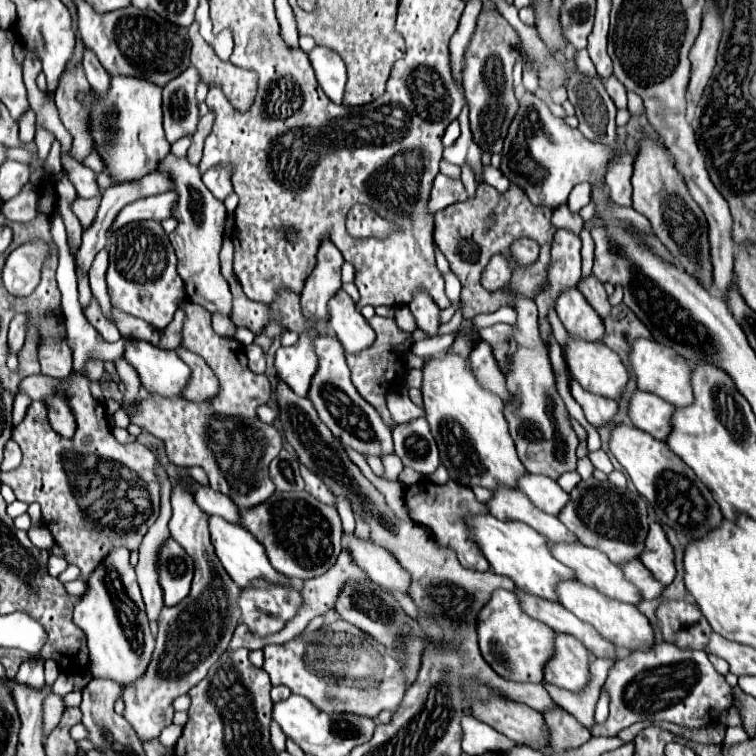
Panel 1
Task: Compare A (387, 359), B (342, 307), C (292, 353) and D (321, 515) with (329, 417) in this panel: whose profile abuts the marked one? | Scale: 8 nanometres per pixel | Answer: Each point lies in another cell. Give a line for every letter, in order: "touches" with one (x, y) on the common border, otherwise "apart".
A: touches (361, 394)
B: touches (339, 342)
C: touches (316, 364)
D: apart

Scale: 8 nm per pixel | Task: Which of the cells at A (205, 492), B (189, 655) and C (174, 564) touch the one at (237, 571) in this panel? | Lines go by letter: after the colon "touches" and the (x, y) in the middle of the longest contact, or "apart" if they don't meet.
A: touches (223, 517)
B: touches (217, 555)
C: apart

